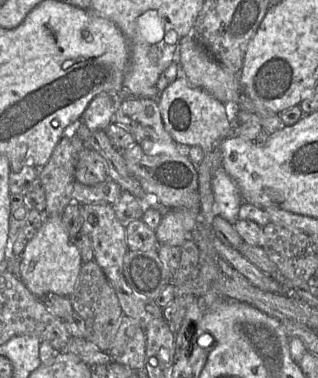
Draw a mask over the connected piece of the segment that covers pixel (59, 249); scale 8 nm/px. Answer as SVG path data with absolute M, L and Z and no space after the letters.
M60 215L45 216L34 238L28 242L20 259L20 280L36 298L48 293L68 297L75 288L82 264L78 249L71 243L70 235Z

